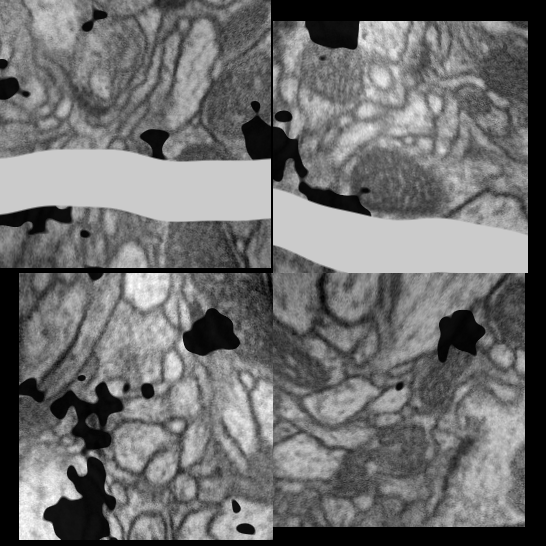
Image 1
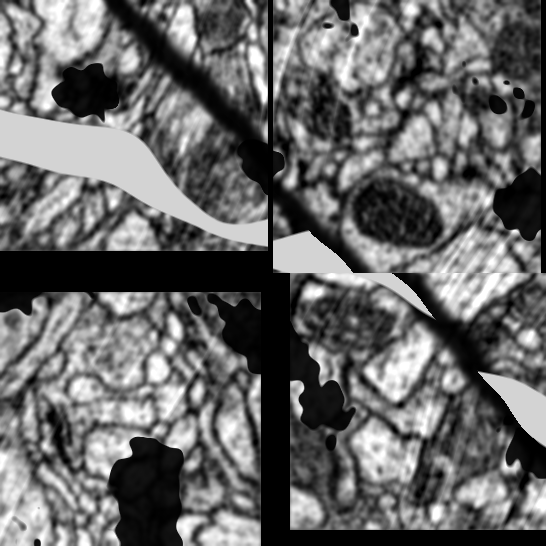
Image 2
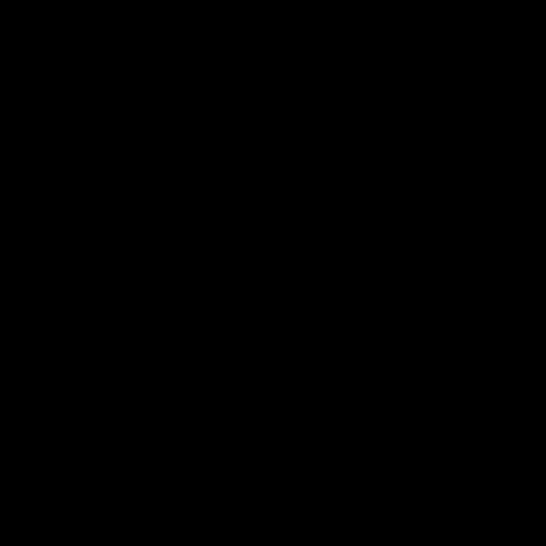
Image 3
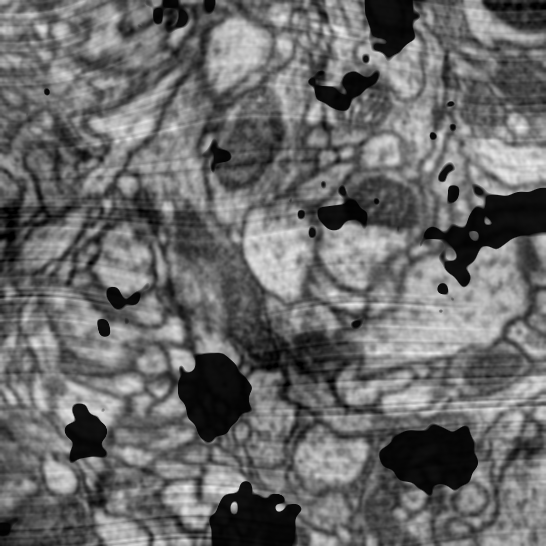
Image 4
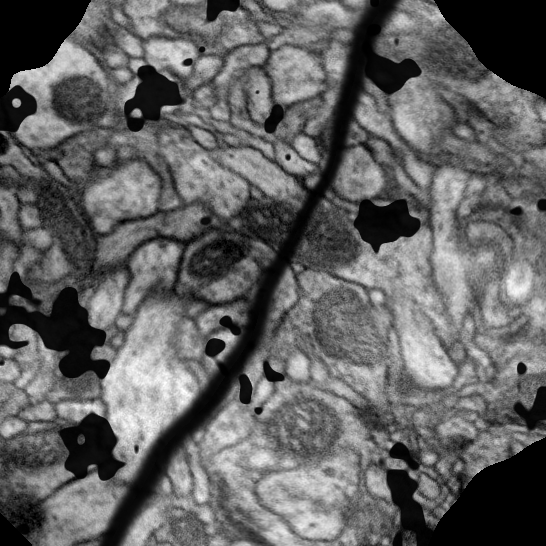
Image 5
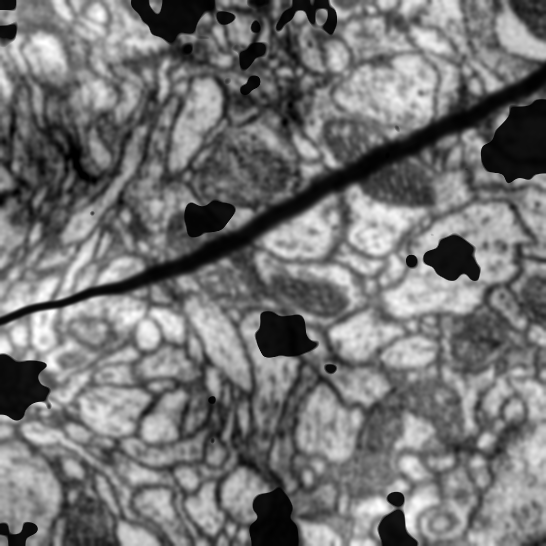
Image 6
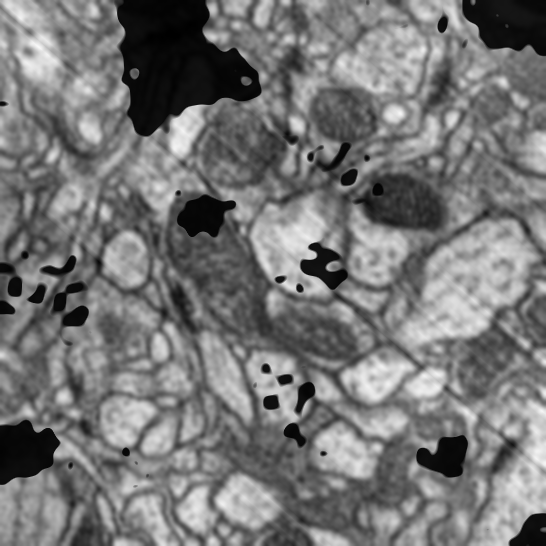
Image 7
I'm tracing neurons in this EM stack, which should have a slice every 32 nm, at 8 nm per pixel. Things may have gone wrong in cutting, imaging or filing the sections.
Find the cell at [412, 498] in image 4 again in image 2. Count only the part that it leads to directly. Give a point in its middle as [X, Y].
[437, 512]

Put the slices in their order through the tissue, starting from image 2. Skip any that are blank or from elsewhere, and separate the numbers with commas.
2, 1, 7, 6, 5, 4

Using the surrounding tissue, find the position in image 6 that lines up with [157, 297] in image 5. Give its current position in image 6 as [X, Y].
[377, 314]

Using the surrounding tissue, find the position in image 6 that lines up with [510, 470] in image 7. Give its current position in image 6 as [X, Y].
[510, 456]

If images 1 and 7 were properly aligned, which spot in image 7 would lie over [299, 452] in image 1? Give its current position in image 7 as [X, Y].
[340, 443]

